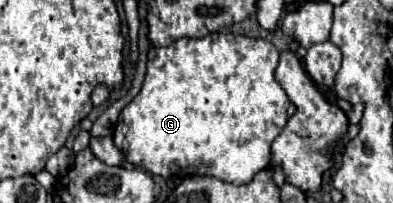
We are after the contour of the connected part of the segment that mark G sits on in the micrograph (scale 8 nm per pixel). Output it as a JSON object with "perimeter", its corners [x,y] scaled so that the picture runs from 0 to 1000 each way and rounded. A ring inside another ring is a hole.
{"perimeter":[[[532,163],[532,172],[506,182],[506,192],[466,182],[466,192],[450,192],[445,212],[425,222],[425,232],[389,232],[389,241],[379,251],[374,360],[369,360],[359,448],[344,468],[344,488],[338,488],[338,498],[308,547],[308,567],[303,567],[295,616],[298,645],[293,645],[293,665],[288,665],[293,724],[308,734],[308,754],[318,764],[318,783],[323,783],[328,803],[338,803],[344,823],[369,833],[369,842],[379,842],[384,862],[410,862],[410,872],[420,872],[420,882],[430,882],[435,862],[532,862],[532,872],[552,872],[552,882],[562,882],[562,892],[598,901],[598,911],[634,901],[664,833],[684,823],[690,704],[700,695],[700,675],[715,655],[715,635],[720,635],[725,606],[730,606],[735,488],[730,488],[730,458],[720,448],[720,429],[715,429],[715,419],[705,409],[705,389],[700,389],[705,310],[710,310],[710,251],[705,251],[684,202],[669,202],[669,192],[634,192],[634,182],[613,182],[613,172],[593,172],[593,163]]]}

